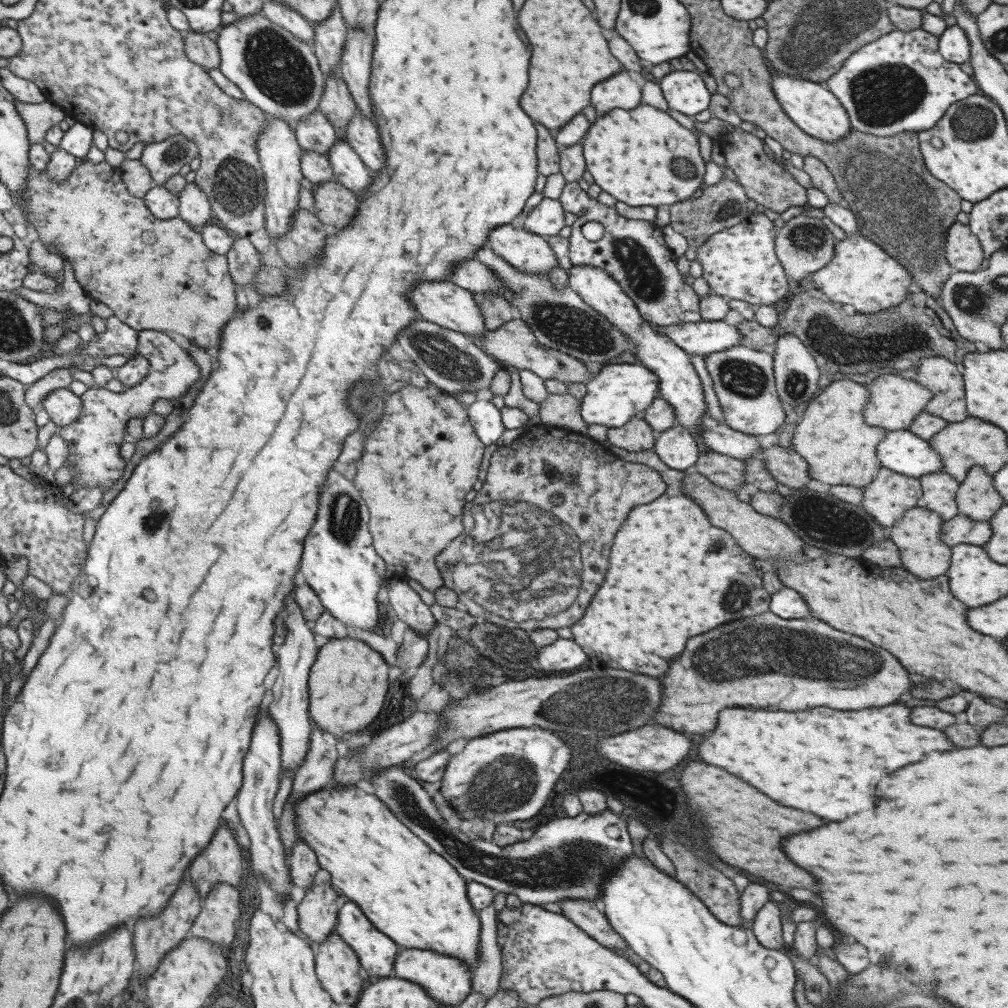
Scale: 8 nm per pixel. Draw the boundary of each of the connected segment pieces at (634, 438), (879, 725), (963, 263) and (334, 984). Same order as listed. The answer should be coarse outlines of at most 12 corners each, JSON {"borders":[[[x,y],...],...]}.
{"borders":[[[631,417],[608,428],[611,446],[637,452],[654,446],[655,431]],[[911,708],[719,712],[697,752],[837,822],[943,732]],[[959,221],[946,230],[952,270],[979,270],[985,258],[977,237]],[[332,931],[314,971],[337,1005],[352,1005],[363,982],[353,950]]]}

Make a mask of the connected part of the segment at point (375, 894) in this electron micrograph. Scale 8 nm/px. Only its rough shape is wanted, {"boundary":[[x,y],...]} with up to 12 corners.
{"boundary":[[374,794],[294,802],[332,888],[402,948],[479,956],[464,879]]}

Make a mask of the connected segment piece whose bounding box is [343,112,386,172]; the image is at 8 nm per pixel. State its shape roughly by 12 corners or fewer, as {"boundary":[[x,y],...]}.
{"boundary":[[359,112],[343,142],[372,172],[386,165],[380,134]]}

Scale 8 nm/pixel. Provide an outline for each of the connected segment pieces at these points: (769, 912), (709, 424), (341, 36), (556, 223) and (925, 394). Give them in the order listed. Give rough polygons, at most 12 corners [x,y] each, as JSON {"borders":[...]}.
{"borders":[[[769,900],[752,918],[763,948],[782,951],[779,905]],[[706,412],[698,437],[708,450],[739,461],[762,452],[757,438]],[[337,6],[313,22],[311,47],[324,75],[338,68],[349,28]],[[542,197],[517,225],[544,238],[565,226],[558,200]],[[896,374],[866,386],[864,421],[907,429],[931,392]]]}

